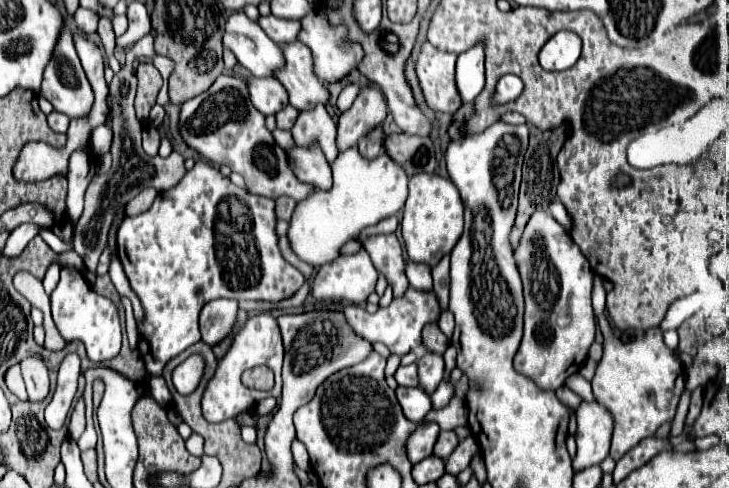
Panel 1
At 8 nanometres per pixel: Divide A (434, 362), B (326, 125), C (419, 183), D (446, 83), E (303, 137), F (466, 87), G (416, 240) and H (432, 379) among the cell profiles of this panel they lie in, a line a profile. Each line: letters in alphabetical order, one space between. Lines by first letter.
A H
B E
C G
D
F

